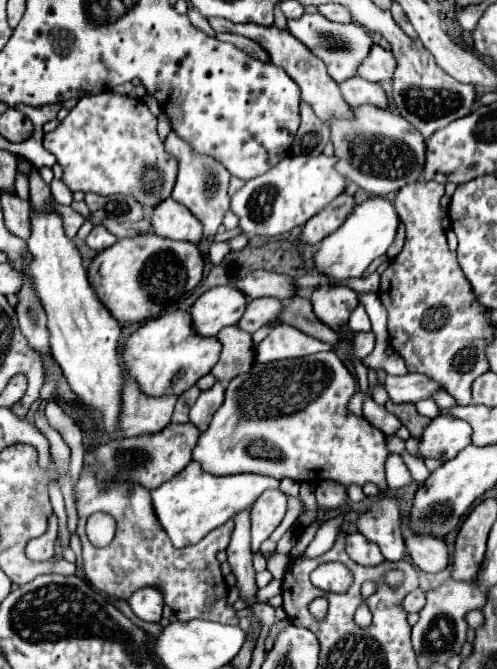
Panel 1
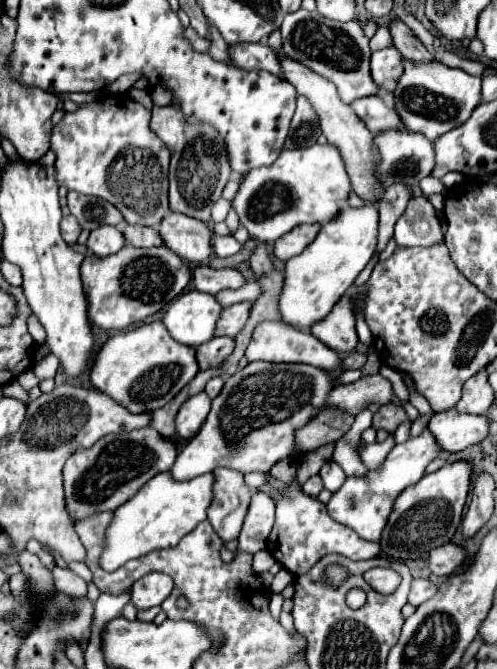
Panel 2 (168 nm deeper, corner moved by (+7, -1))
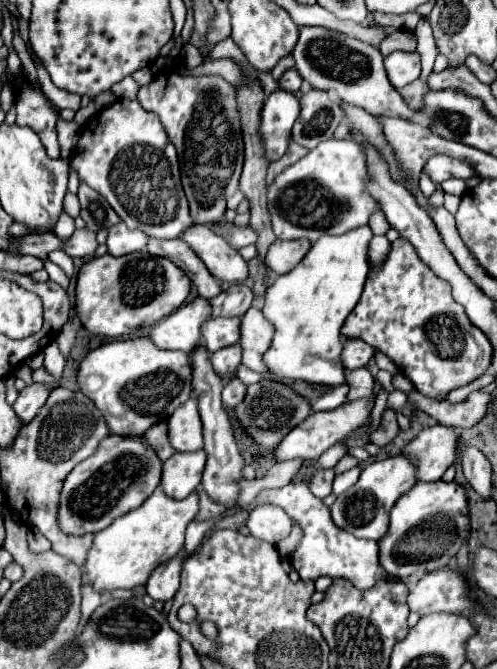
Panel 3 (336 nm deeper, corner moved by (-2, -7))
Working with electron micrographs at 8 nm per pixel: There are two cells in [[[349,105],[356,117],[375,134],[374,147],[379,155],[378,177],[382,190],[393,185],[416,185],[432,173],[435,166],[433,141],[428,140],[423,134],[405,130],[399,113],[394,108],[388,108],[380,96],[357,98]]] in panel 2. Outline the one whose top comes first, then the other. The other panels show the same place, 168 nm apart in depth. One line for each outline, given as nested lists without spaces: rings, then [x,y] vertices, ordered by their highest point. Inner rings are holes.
[[[380,96],[357,98],[349,105],[372,134],[391,129],[405,129],[399,113],[394,108],[388,108]]]
[[[385,130],[374,135],[374,147],[379,155],[378,177],[380,188],[387,189],[393,185],[413,186],[418,184],[425,176],[432,173],[435,166],[433,141],[423,134],[407,130]]]

